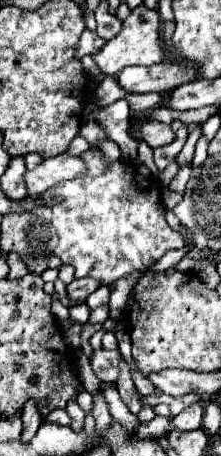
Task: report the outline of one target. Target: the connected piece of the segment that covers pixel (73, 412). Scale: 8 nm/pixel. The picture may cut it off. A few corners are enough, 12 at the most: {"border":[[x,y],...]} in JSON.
{"border":[[70,402],[66,412],[72,416],[70,428],[82,432],[84,410],[78,402]]}

